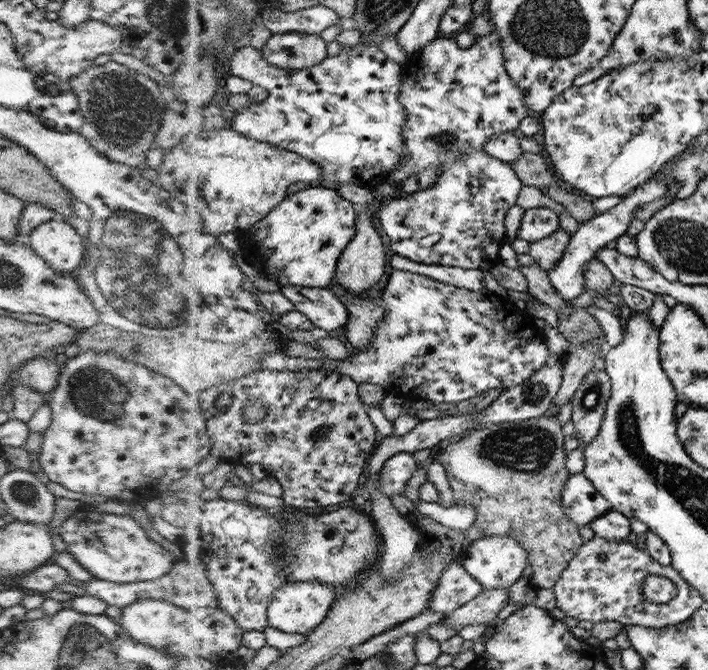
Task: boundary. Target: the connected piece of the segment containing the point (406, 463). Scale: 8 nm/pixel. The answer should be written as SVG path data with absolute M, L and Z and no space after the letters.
M401 452L389 460L379 479L384 490L393 498L398 493L404 493L406 484L410 482L411 474L417 469L418 460L414 453Z

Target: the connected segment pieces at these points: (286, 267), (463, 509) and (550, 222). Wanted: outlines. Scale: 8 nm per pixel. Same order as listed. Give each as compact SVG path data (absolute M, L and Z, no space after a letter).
M312 185L307 190L288 195L264 221L236 234L241 240L245 259L262 277L276 281L280 286L327 288L336 282L344 251L358 235L359 216L354 202L344 198L337 190Z
M420 499L416 503L419 514L437 520L440 524L456 530L467 530L476 520L476 509L471 504L454 504L449 507L437 502L426 502Z
M548 207L526 210L518 230L517 239L531 242L551 237L560 228L560 218Z

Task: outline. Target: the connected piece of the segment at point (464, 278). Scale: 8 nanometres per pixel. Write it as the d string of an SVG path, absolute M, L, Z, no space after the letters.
M397 253L393 257L393 268L394 270L409 270L416 274L423 274L424 276L435 278L438 282L454 284L460 289L469 288L470 291L482 291L482 289L485 289L484 271L480 269L424 264Z

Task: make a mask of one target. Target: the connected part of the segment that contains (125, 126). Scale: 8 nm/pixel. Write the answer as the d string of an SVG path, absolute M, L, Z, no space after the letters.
M112 60L102 65L92 64L86 67L86 70L71 78L70 84L77 94L80 110L84 115L84 124L79 132L92 146L96 147L96 151L112 162L131 168L141 168L147 165L148 149L155 141L168 103L168 97L162 88L146 74L138 73Z

